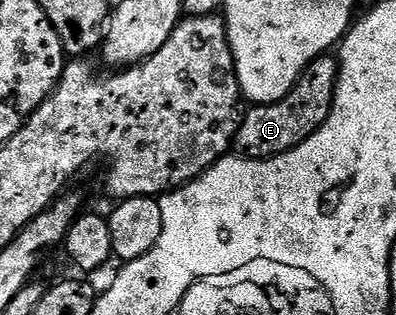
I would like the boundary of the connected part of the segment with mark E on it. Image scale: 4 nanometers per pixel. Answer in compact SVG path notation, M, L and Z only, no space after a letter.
M334 55L318 56L300 74L298 82L275 104L257 104L243 113L243 121L235 135L234 155L245 160L268 160L293 150L305 142L329 118L335 87L339 81L340 63Z

